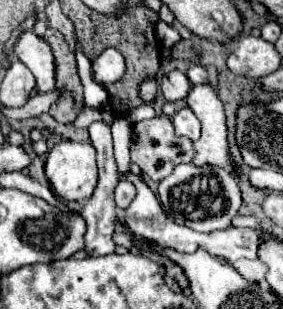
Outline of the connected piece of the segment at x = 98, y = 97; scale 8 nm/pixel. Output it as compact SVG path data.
M80 44L78 46L78 52L76 52L76 62L78 62L78 70L80 70L80 78L82 78L82 84L84 84L84 104L88 108L94 108L94 110L102 110L108 102L108 94L106 90L100 86L100 84L94 84L92 76L90 76L90 68L88 68L88 58L84 56Z

